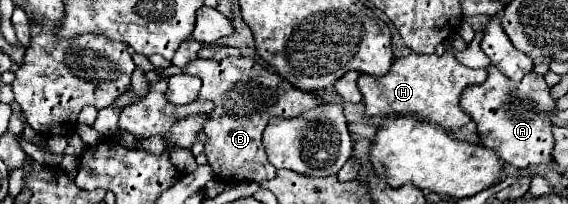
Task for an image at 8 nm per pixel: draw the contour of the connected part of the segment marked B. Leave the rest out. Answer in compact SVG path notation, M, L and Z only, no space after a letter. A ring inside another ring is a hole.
M228 57L224 61L194 59L182 71L200 77L202 89L198 93L198 99L210 99L214 103L212 119L204 125L204 133L208 135L204 153L216 173L216 179L220 179L224 185L246 181L260 183L272 179L272 175L276 175L276 169L272 167L272 163L268 163L262 145L262 131L268 119L272 115L298 115L298 107L302 107L302 111L308 111L320 105L320 99L316 99L312 93L300 91L278 73L258 65L248 57Z

